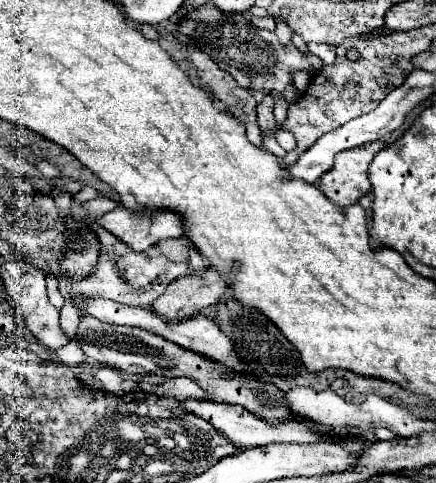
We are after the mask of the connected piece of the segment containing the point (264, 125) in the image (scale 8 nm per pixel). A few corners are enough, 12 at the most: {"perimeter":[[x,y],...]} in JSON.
{"perimeter":[[265,95],[257,105],[261,131],[275,131],[273,97]]}

